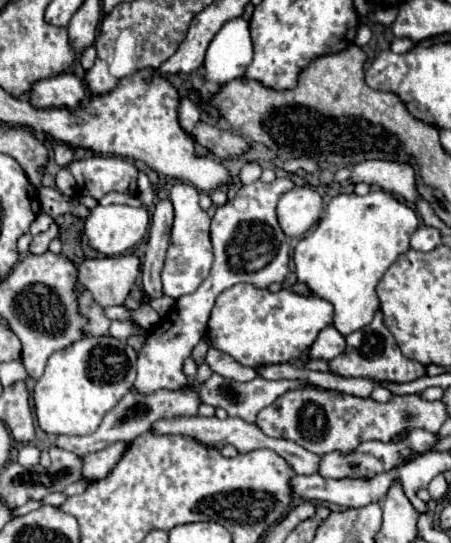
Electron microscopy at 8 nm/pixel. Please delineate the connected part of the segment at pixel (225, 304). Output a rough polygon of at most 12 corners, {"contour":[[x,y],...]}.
{"contour":[[236,284],[208,320],[212,348],[242,366],[300,358],[332,304]]}

